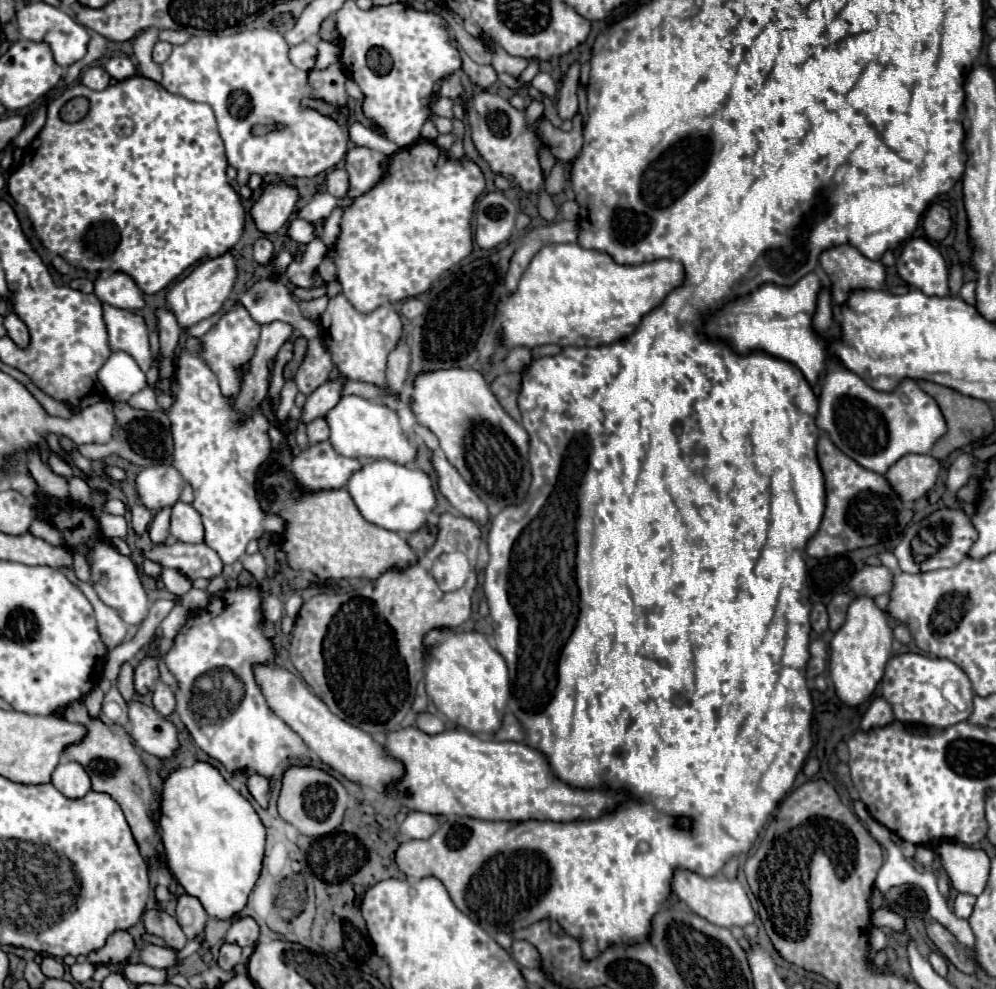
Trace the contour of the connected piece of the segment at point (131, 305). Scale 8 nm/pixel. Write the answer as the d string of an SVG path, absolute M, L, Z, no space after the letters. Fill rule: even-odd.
M114 272L110 278L98 278L94 282L94 294L100 302L106 302L114 308L140 310L144 306L140 288L128 274L122 272Z

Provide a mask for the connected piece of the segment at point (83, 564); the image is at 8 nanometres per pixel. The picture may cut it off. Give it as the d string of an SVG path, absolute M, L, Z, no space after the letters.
M74 554L74 562L72 562L72 570L76 574L78 580L86 582L90 576L90 564L86 562L86 558L82 554Z

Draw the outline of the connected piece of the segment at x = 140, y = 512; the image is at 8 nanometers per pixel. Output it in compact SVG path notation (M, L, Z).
M138 504L132 508L132 528L136 534L144 534L148 530L150 522L152 522L152 512L146 506Z

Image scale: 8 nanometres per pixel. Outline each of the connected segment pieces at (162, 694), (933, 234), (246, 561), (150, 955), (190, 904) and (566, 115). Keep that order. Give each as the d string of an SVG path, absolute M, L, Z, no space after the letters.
M158 682L154 686L154 692L152 692L152 704L154 704L154 710L160 714L160 716L168 716L174 712L174 706L176 706L176 696L172 692L170 686Z
M932 204L924 216L924 232L930 240L944 240L948 236L948 230L950 230L950 214L944 206L940 204Z
M256 552L256 554L244 554L242 564L244 564L244 568L250 574L254 574L256 580L264 578L264 574L266 574L266 562L264 562L264 556L260 552Z
M146 944L144 948L136 950L136 954L142 964L152 966L152 968L170 968L172 964L178 964L176 950L172 950L172 948L160 948L160 946Z
M182 894L182 896L178 896L176 920L178 920L178 924L182 926L184 934L186 934L188 938L194 938L194 936L198 936L198 934L204 932L208 914L206 914L206 910L202 908L202 904L200 904L198 898L194 898L194 896L190 896L190 894Z
M574 62L566 72L566 80L560 86L560 96L556 102L556 110L562 120L570 120L578 112L578 98L576 98L578 78L580 78L580 64Z

